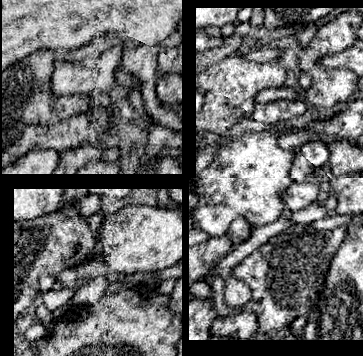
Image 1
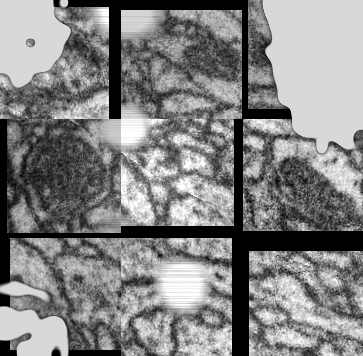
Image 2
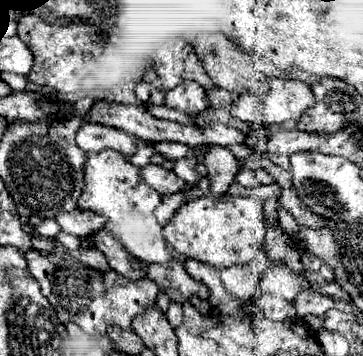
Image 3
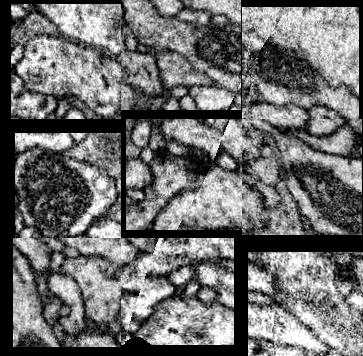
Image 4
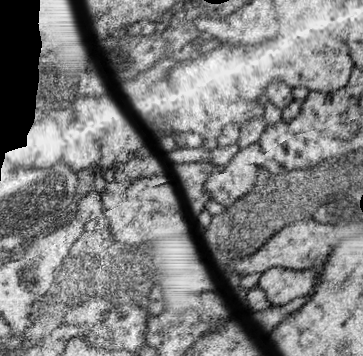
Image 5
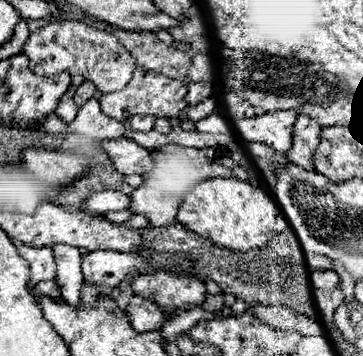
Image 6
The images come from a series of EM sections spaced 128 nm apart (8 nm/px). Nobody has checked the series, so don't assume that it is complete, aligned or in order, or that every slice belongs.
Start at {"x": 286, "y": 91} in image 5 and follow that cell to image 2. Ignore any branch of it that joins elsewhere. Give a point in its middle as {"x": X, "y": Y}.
{"x": 70, "y": 171}

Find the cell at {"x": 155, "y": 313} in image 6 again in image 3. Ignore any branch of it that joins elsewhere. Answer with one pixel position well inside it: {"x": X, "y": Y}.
{"x": 125, "y": 342}

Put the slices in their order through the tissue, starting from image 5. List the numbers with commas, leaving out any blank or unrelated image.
5, 6, 4, 2, 3, 1

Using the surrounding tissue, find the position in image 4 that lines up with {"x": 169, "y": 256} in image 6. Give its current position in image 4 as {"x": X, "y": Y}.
{"x": 132, "y": 263}

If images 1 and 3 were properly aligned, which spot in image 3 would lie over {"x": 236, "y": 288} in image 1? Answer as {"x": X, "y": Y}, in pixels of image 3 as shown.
{"x": 121, "y": 311}

